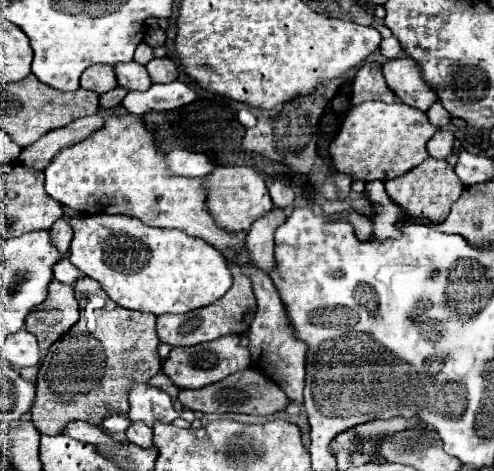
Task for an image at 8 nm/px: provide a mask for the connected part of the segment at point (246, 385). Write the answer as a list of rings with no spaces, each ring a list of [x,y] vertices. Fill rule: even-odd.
[[[253,368],[235,372],[215,384],[203,386],[199,390],[181,390],[179,392],[179,402],[193,410],[193,412],[239,412],[239,414],[255,414],[255,416],[269,416],[275,412],[281,412],[289,406],[289,398],[285,396],[285,392],[271,382],[269,378],[265,378],[263,374],[259,374]]]

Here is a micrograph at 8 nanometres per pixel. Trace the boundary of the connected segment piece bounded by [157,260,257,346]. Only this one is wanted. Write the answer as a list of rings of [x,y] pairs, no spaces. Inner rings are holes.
[[[229,260],[229,270],[233,276],[233,286],[227,290],[225,296],[215,300],[213,304],[197,308],[193,312],[185,312],[185,314],[157,316],[157,334],[159,334],[161,342],[165,342],[169,346],[193,346],[193,344],[215,340],[219,336],[227,336],[227,334],[245,334],[249,330],[249,324],[257,312],[253,286],[251,286],[251,280],[247,278],[245,270],[237,262]]]

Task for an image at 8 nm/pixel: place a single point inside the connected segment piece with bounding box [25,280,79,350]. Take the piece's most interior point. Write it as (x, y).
(58, 312)

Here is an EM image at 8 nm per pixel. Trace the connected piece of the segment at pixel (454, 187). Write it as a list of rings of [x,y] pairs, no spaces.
[[[429,156],[425,162],[421,162],[413,170],[405,172],[403,176],[387,180],[385,192],[407,216],[423,218],[423,220],[429,220],[433,224],[441,224],[449,214],[451,204],[461,196],[463,184],[457,178],[453,166],[449,166],[445,160],[435,160]]]

